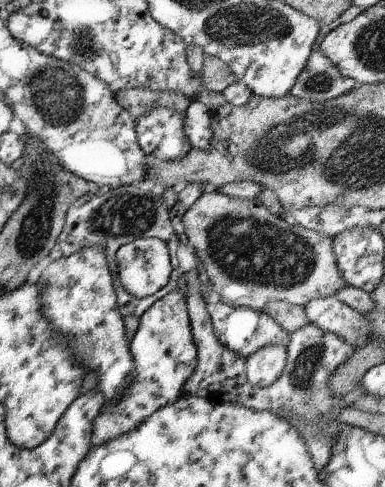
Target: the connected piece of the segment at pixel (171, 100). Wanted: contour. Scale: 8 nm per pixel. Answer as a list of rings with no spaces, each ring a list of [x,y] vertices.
[[[127,89],[115,94],[118,103],[134,118],[145,115],[155,107],[167,107],[183,112],[192,103],[184,94],[177,91],[152,91],[149,89]]]

